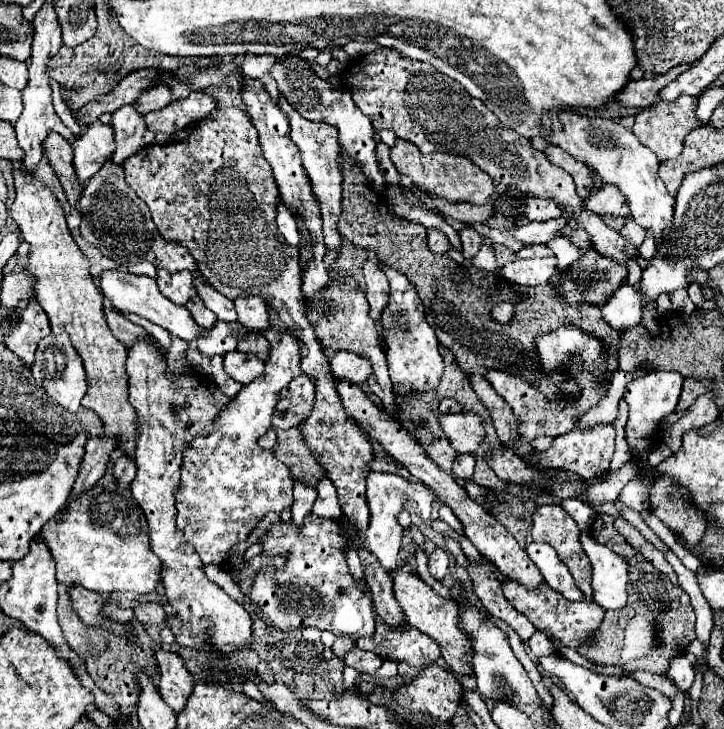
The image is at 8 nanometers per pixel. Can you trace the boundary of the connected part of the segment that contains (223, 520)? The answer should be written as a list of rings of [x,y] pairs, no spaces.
[[[288,331],[280,345],[270,349],[264,375],[244,385],[230,403],[214,417],[214,431],[194,437],[182,463],[182,477],[176,491],[176,527],[194,545],[204,565],[224,563],[236,543],[248,541],[260,523],[260,515],[286,511],[292,503],[294,481],[284,463],[272,451],[258,445],[258,437],[272,429],[280,389],[302,375],[298,339]]]

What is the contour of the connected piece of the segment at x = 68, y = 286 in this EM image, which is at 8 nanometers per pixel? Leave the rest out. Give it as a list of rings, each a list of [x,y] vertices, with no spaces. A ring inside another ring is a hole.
[[[14,169],[14,187],[16,199],[10,207],[10,215],[18,223],[22,239],[30,245],[28,265],[24,269],[34,277],[34,293],[50,319],[52,333],[70,335],[70,343],[74,343],[86,369],[88,391],[82,399],[82,407],[94,411],[104,423],[104,435],[114,437],[116,449],[126,457],[132,457],[136,448],[136,411],[128,401],[128,375],[124,369],[126,345],[118,341],[106,325],[102,313],[104,297],[92,281],[88,259],[82,255],[66,227],[64,211],[54,193],[22,169]]]

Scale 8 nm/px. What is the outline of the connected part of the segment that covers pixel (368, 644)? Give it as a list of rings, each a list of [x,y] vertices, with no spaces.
[[[378,619],[376,633],[370,639],[358,639],[356,643],[360,649],[374,651],[384,661],[406,661],[414,667],[432,665],[440,657],[438,645],[408,623],[406,627],[402,627],[402,631],[394,631]]]

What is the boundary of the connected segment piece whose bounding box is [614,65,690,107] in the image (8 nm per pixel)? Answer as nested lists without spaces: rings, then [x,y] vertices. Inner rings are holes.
[[[690,65],[686,67],[672,67],[666,75],[658,75],[658,77],[650,77],[650,79],[640,79],[640,81],[630,81],[626,87],[622,87],[622,91],[618,91],[614,95],[614,101],[624,105],[624,107],[650,107],[658,101],[658,93],[666,83],[674,81],[682,71],[686,71]]]

